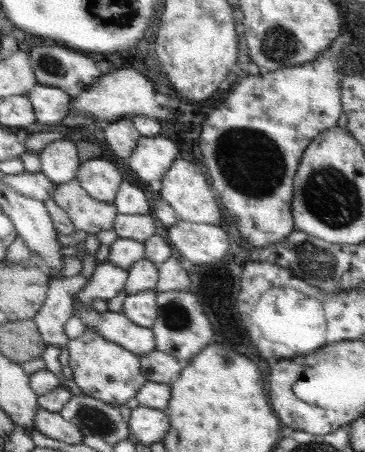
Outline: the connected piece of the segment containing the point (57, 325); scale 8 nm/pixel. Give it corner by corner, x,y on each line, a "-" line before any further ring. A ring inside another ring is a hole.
79,273
77,277
69,277
63,281
53,281
49,289
49,297
35,317
35,323
39,325
39,331
43,333
43,339
53,347
67,347
71,337
67,335
67,323
75,317
75,301
73,295
79,293
79,289
89,285
89,277

